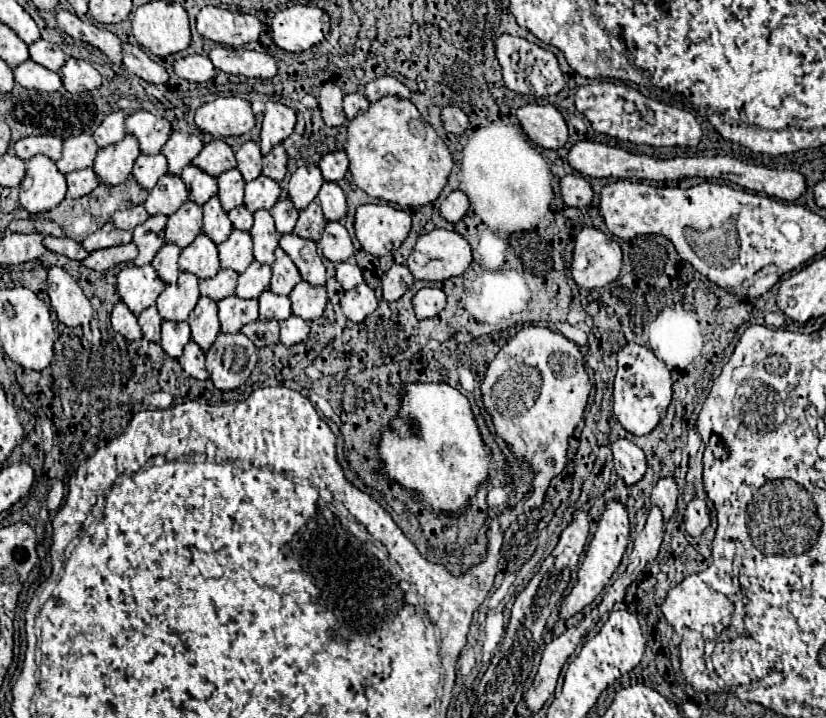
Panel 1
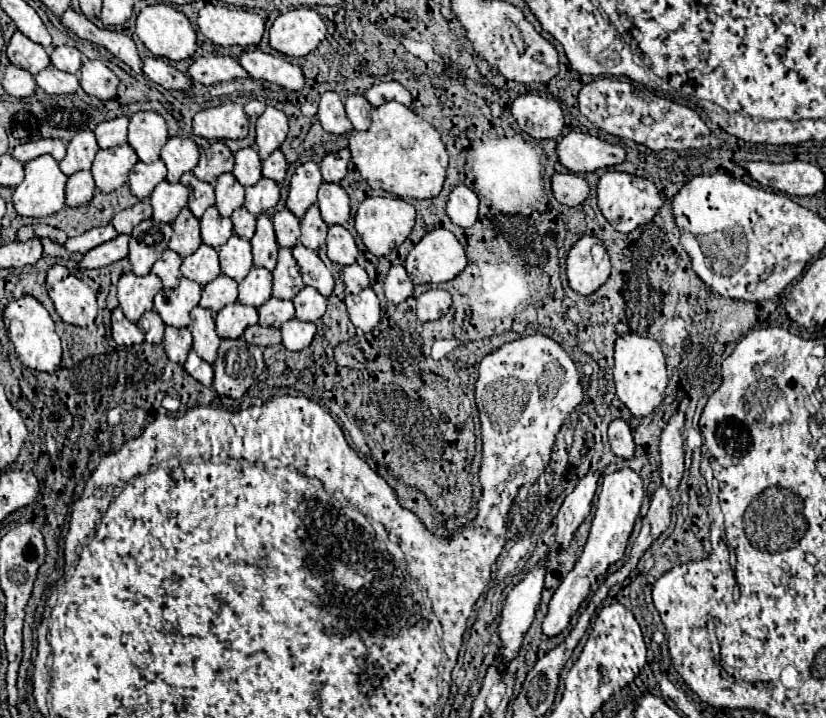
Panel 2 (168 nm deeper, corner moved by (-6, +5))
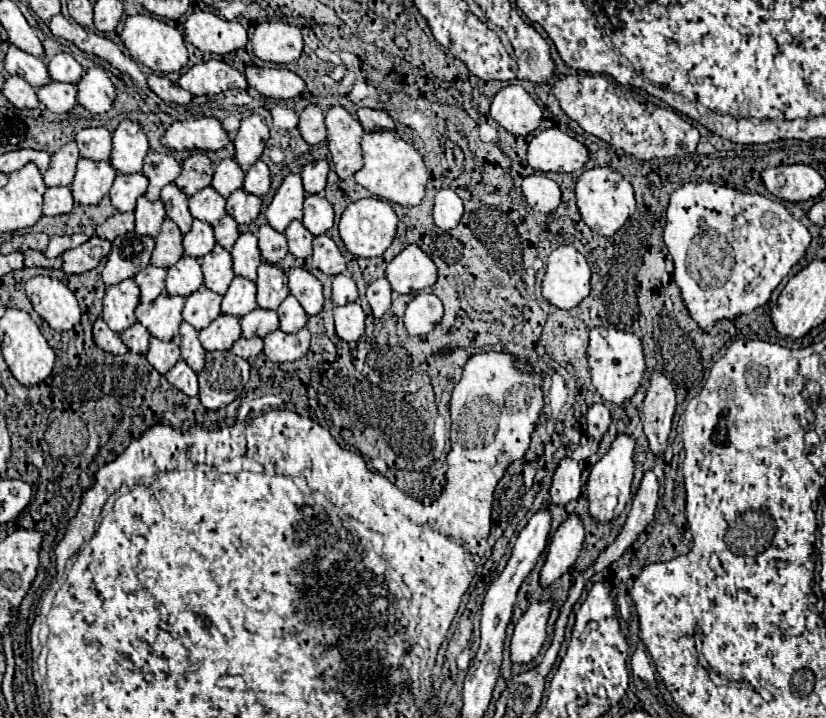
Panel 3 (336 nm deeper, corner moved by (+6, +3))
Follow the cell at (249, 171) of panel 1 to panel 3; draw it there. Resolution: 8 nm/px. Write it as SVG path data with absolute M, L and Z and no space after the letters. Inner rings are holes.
M228 157L228 159L222 159L216 169L214 169L214 179L212 179L212 187L222 195L222 197L228 197L232 191L240 189L244 183L244 171L242 167L238 165L236 159Z

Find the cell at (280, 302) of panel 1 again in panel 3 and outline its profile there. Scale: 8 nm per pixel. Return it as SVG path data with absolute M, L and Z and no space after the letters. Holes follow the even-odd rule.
M260 307L254 309L252 313L244 315L244 317L240 319L240 323L242 323L242 335L248 337L248 339L254 337L254 335L266 337L268 333L272 333L272 331L276 331L276 329L280 327L276 311L260 309Z

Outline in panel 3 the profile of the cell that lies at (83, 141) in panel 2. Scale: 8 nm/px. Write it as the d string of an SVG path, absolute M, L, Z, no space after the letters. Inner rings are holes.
M76 141L66 143L60 151L52 155L50 167L44 173L44 183L48 187L58 187L58 185L70 185L74 181L76 173L76 161L80 159L78 145Z

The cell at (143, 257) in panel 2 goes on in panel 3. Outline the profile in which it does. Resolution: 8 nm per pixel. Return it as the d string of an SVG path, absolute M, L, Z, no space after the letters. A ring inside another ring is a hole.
M136 231L124 233L112 241L102 279L106 285L116 285L128 277L134 277L150 263L150 255L156 247L154 237L138 235Z

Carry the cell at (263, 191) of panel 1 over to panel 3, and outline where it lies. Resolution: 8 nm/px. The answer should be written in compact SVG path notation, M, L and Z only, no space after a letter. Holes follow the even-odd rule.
M236 189L226 201L226 213L232 215L240 225L246 225L258 217L260 205L262 205L260 197L246 193L244 189Z

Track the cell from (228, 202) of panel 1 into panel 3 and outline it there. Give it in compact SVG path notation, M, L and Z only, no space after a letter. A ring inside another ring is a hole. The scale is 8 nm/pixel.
M210 185L200 189L196 195L190 197L192 217L196 217L200 221L206 221L210 225L216 225L226 215L224 205L226 205L226 199Z

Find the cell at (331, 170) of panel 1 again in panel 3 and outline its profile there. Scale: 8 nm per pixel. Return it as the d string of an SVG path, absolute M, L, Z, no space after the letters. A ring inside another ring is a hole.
M326 159L308 163L302 171L302 181L304 181L306 193L322 193L326 187L326 179L328 179L328 161Z

